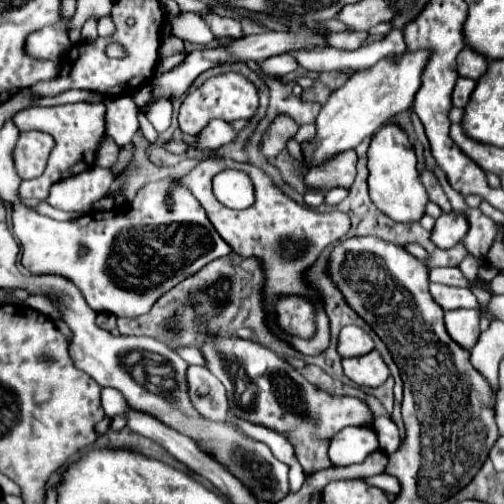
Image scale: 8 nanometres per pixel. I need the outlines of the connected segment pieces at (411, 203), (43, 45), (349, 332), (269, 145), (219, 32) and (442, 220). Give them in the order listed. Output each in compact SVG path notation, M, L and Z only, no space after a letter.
M395 123L383 125L369 143L367 151L367 167L369 167L369 195L375 207L379 207L387 217L399 223L419 221L425 213L425 205L429 201L423 183L419 181L417 157L415 149L409 141L409 135Z
M59 23L59 25L47 25L31 33L31 45L27 45L27 53L35 59L57 61L69 47L71 47L69 35L65 27Z
M347 325L339 333L339 343L337 343L337 353L341 357L359 357L369 351L373 351L373 339L355 325Z
M277 115L267 127L267 131L263 131L261 145L259 145L261 155L265 159L273 159L275 155L279 155L285 149L291 135L297 131L297 127L299 125L289 115Z
M209 9L203 15L203 21L209 25L209 29L213 31L213 35L217 39L219 37L231 37L231 39L241 37L241 29L237 27L237 19L233 19L233 17L221 17L221 15L217 15L215 11Z
M443 213L437 221L435 227L431 231L431 241L439 247L439 249L451 249L457 245L457 241L461 241L467 233L467 219L461 213Z

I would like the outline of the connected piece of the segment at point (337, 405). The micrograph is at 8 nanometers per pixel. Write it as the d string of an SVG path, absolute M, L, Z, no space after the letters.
M195 319L195 323L205 335L205 343L201 345L205 367L225 385L231 413L283 433L293 443L303 471L313 473L331 465L327 457L329 439L345 425L365 425L373 421L371 411L363 401L323 393L265 345L231 335L213 335L209 333L207 321L199 323L199 319Z

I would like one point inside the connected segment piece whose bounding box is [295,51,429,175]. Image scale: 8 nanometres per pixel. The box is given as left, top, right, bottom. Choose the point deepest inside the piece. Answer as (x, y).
(370, 98)

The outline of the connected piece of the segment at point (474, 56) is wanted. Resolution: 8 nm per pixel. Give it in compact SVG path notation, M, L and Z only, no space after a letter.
M465 47L457 57L457 65L459 65L459 75L461 77L469 77L469 79L477 81L485 73L489 63L487 63L485 57L481 57L479 53L475 53L469 47Z

